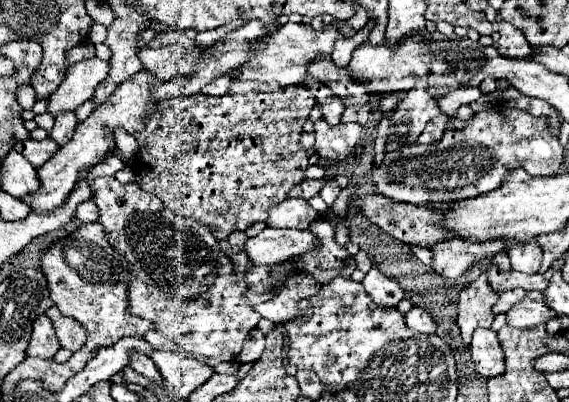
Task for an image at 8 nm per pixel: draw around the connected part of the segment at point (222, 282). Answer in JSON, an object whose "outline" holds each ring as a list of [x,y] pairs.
{"outline":[[[101,176],[93,180],[93,202],[99,206],[99,224],[103,224],[105,236],[109,238],[111,246],[117,254],[121,254],[127,260],[129,274],[133,274],[133,280],[129,282],[129,312],[137,314],[139,318],[145,318],[153,324],[153,328],[163,334],[165,338],[173,340],[175,344],[183,346],[189,352],[199,352],[205,358],[217,358],[217,360],[235,360],[243,348],[245,338],[253,328],[257,328],[257,322],[261,316],[255,312],[255,304],[265,302],[273,290],[283,286],[283,282],[293,272],[307,272],[311,274],[319,284],[331,282],[335,276],[351,276],[357,268],[355,258],[337,244],[335,240],[335,226],[331,226],[327,220],[315,220],[309,230],[317,236],[319,246],[315,250],[309,250],[307,254],[299,258],[289,258],[283,264],[273,266],[253,266],[253,270],[247,270],[247,276],[239,278],[231,266],[231,258],[219,248],[219,242],[213,238],[211,230],[207,226],[201,226],[199,222],[193,222],[189,218],[175,216],[173,210],[165,208],[161,200],[153,194],[143,192],[137,184],[121,184],[119,180],[111,176]]]}

